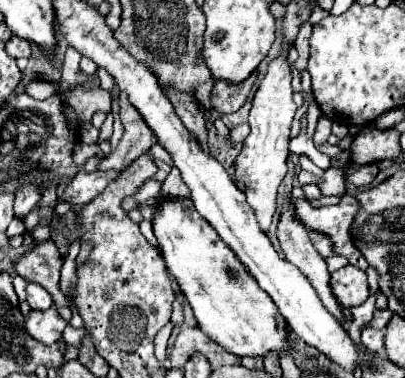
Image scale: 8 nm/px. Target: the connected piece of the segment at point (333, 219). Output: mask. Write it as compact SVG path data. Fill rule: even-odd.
M343 196L339 204L325 206L325 208L313 208L305 200L295 200L297 216L305 222L305 226L311 232L329 234L333 242L333 252L347 258L349 264L359 266L361 270L367 270L367 260L363 254L353 246L349 228L351 222L359 210L359 202L353 196Z

